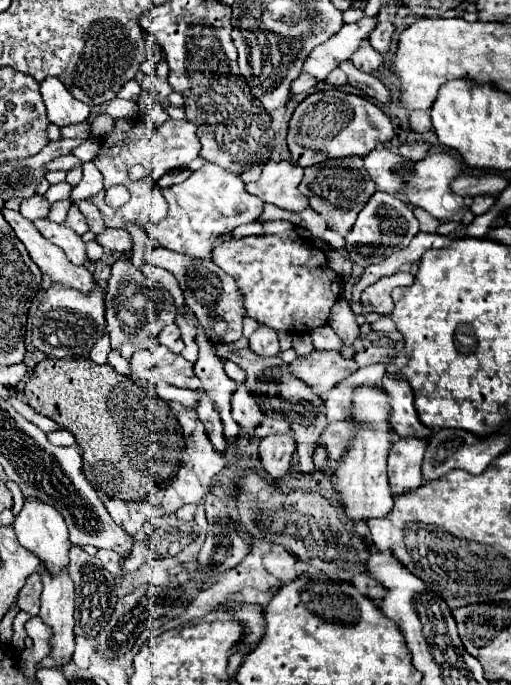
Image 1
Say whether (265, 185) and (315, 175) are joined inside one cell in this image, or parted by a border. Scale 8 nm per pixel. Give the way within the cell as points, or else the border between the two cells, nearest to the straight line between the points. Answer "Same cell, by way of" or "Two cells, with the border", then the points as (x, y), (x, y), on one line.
Two cells, with the border (305, 169), (303, 178), (301, 179), (299, 185), (299, 191), (308, 197), (309, 205)

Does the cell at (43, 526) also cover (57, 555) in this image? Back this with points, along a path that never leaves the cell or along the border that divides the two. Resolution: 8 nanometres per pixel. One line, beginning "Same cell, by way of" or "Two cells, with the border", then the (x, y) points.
Same cell, by way of (46, 541)

